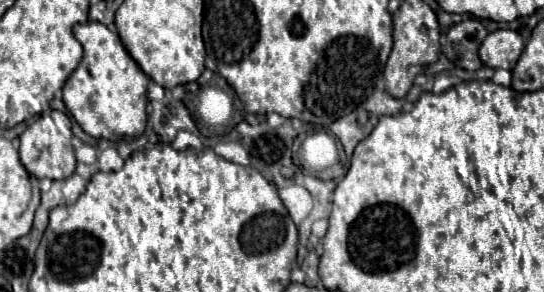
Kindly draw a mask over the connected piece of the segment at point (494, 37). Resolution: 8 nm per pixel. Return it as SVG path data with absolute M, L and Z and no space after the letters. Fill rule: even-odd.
M495 30L483 40L479 56L481 56L483 64L487 64L491 68L513 70L523 48L525 48L525 42L519 32Z

